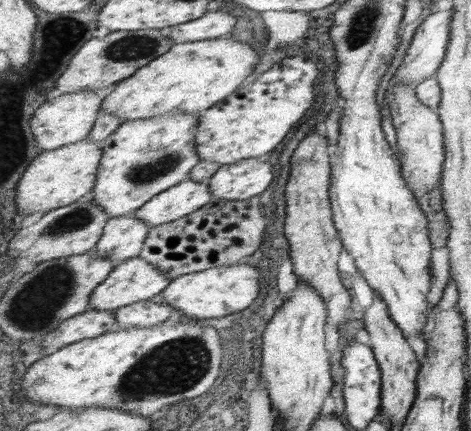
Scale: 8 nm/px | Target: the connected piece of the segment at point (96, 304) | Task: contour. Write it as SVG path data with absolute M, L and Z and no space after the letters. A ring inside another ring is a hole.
M141 257L127 259L123 264L114 267L107 280L96 288L96 292L92 294L92 302L89 308L117 312L117 309L123 306L157 298L171 284L171 281L171 277L167 273L161 271L157 265L153 265L149 261L145 261Z

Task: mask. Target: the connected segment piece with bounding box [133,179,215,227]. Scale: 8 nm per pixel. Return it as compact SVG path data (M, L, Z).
M189 179L165 190L165 193L153 198L133 216L156 227L188 217L214 200L212 187L207 180L193 182Z

